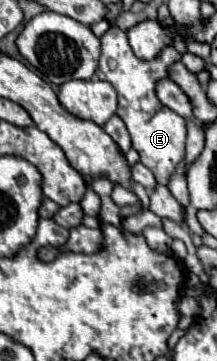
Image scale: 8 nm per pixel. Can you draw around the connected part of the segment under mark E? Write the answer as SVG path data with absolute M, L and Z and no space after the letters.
M111 26L105 36L101 36L101 58L95 76L99 80L113 84L113 88L117 90L119 94L117 114L127 124L133 148L139 152L141 162L155 174L159 184L169 182L177 164L185 156L185 136L187 136L185 118L161 106L161 102L155 96L155 84L161 78L167 78L167 68L177 60L181 60L181 54L173 46L165 46L161 58L157 60L151 62L139 60L129 46L127 34L115 26Z

